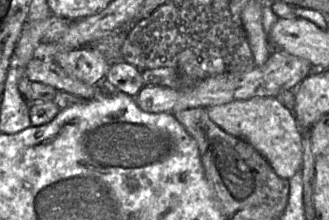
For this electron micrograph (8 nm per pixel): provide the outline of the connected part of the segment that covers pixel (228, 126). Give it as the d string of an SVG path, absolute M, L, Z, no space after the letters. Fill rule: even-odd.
M254 97L207 108L210 119L227 133L252 145L282 178L290 179L303 164L303 131L280 98Z

